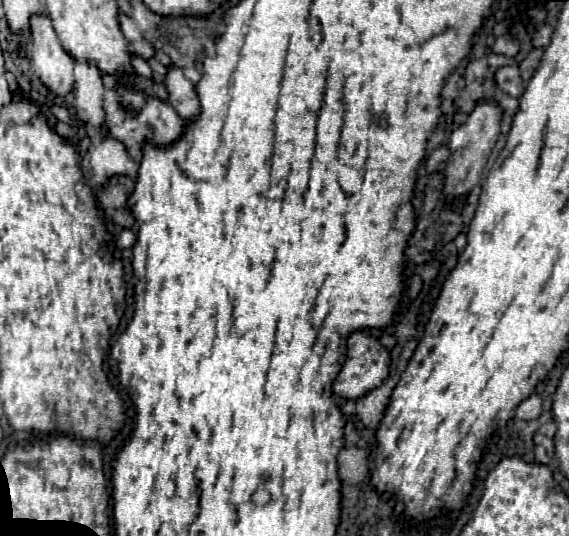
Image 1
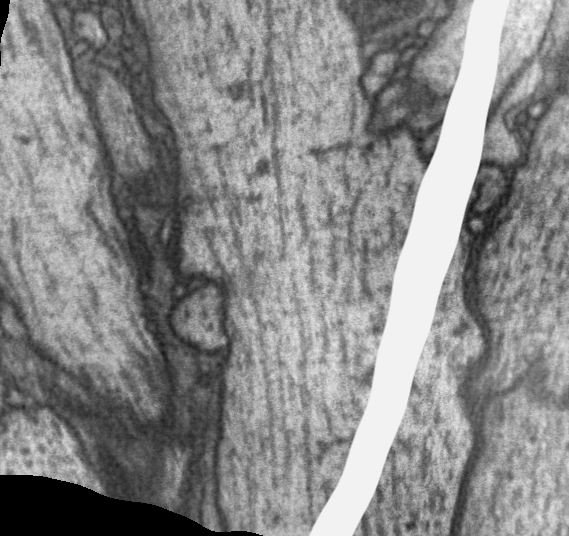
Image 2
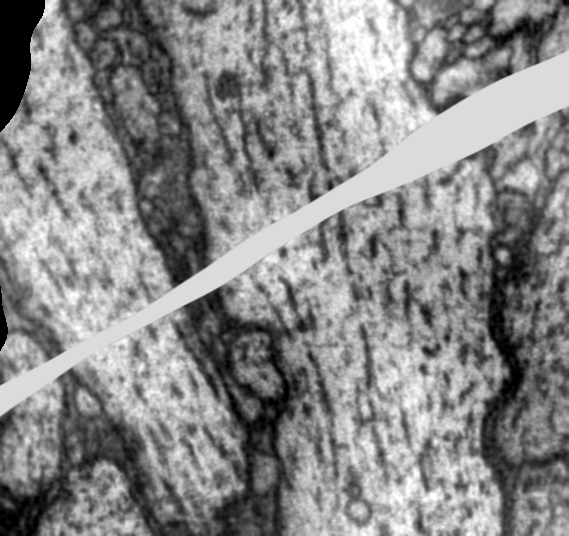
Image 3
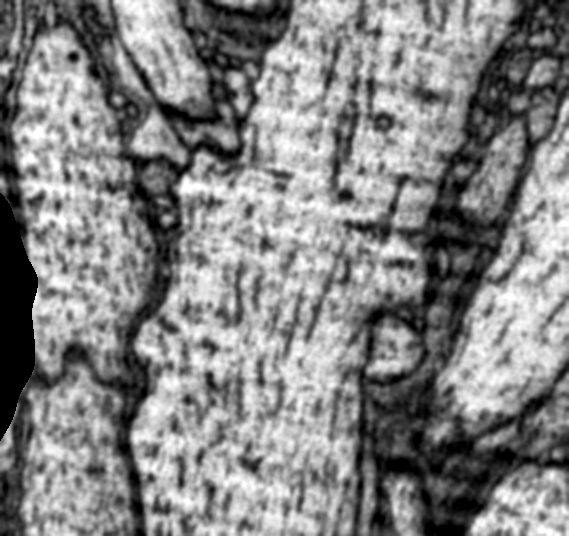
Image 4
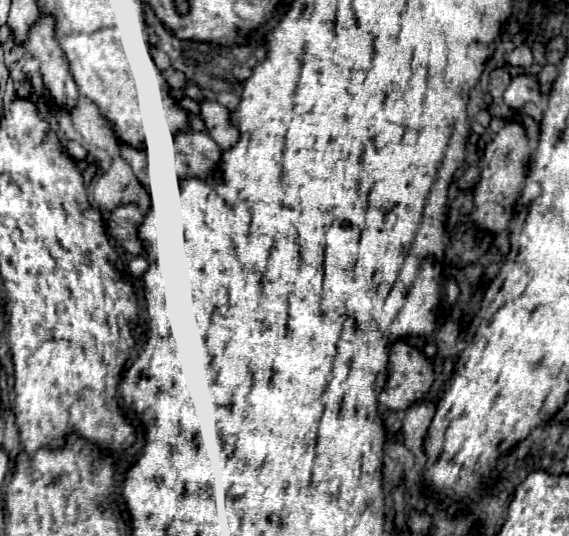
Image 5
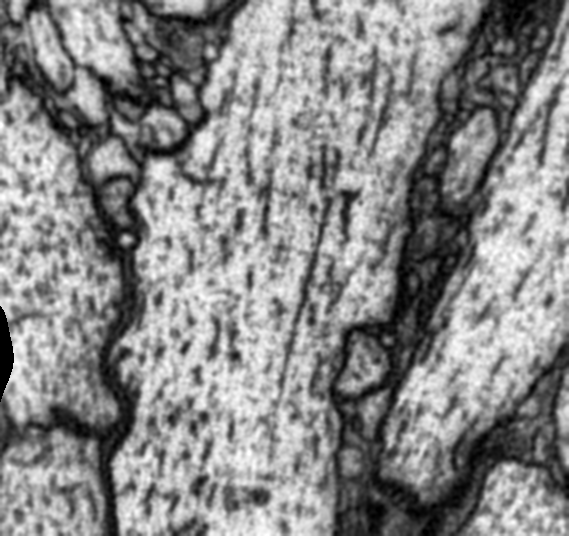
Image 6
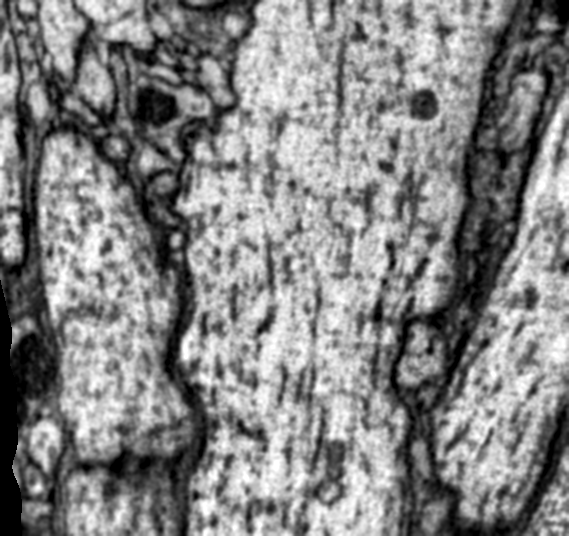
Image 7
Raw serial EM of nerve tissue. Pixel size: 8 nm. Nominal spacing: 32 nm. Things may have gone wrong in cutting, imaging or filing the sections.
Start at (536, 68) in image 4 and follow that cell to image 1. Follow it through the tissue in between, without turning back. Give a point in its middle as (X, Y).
(507, 79)

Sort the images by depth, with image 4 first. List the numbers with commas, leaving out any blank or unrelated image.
4, 2, 5, 6, 1, 3, 7

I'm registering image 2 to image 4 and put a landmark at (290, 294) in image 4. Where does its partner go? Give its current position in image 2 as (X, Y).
(302, 270)

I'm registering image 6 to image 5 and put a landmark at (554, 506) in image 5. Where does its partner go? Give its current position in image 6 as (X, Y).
(521, 495)

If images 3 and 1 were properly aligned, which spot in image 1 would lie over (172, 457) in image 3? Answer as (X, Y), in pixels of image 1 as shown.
(445, 457)

